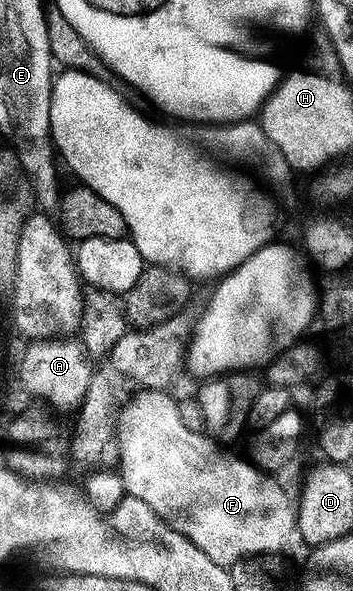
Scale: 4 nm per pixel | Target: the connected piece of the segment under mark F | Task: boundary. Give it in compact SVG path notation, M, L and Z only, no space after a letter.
M141 390L138 398L130 397L128 401L122 405L115 419L115 433L117 436L117 458L121 466L119 473L125 485L126 495L130 498L138 498L143 500L143 504L147 504L157 515L164 521L168 522L183 536L187 536L194 542L203 552L207 552L207 556L211 556L211 560L215 560L215 564L226 568L232 567L233 563L238 562L241 558L251 558L254 554L275 554L284 551L284 546L288 544L297 534L297 511L295 509L294 499L289 499L289 494L276 482L276 477L270 476L266 471L253 465L252 461L240 458L237 454L228 454L224 445L218 444L208 433L191 431L183 424L180 416L180 408L178 399L172 398L172 393L163 390Z

